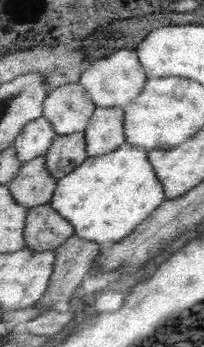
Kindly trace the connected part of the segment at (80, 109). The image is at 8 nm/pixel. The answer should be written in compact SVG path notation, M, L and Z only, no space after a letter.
M67 83L47 94L43 116L51 122L57 136L66 136L84 131L96 108L82 84Z

